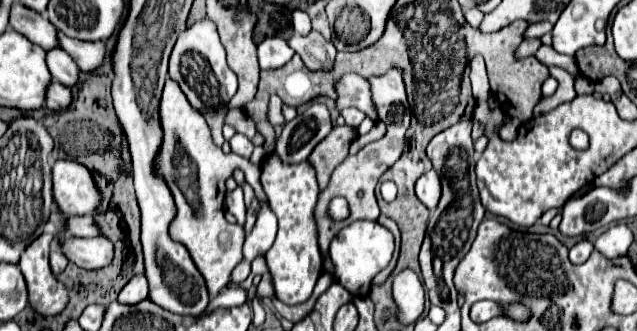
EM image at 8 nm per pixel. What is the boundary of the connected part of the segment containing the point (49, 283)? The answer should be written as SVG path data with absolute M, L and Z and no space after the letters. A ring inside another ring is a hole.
M42 233L36 241L32 241L32 245L28 245L28 249L24 249L18 263L28 283L30 305L42 315L56 315L68 303L68 291L56 281L48 265L50 243L52 235Z

